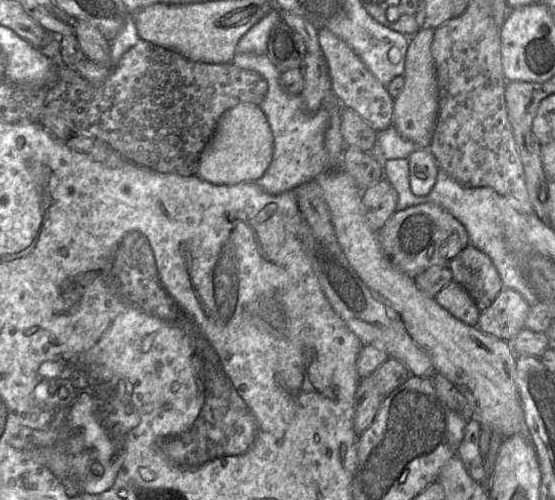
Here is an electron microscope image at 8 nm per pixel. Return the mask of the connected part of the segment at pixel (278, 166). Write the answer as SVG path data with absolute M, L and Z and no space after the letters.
M235 53L233 62L236 66L255 71L262 75L268 84L264 100L259 104L271 127L274 139L273 157L270 166L257 183L266 193L281 194L313 180L329 169L329 157L324 144L324 137L329 121L327 108L317 112L307 111L301 94L285 92L279 83L281 72L266 54Z

